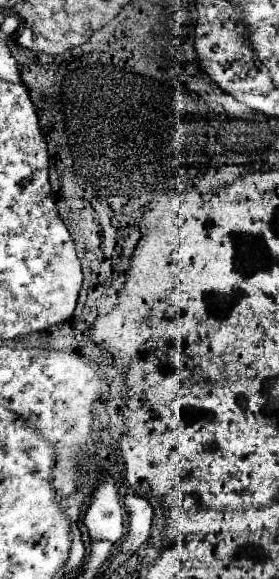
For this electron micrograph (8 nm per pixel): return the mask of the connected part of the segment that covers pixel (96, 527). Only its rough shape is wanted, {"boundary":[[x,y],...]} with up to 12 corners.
{"boundary":[[106,474],[92,492],[84,524],[92,540],[118,542],[124,508]]}

